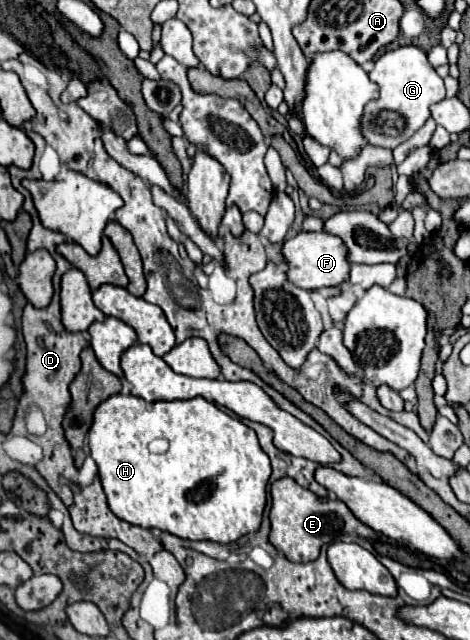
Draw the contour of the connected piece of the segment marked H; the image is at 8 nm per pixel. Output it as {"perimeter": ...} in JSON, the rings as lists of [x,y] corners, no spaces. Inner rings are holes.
{"perimeter":[[[111,395],[95,411],[87,443],[89,455],[99,467],[99,479],[109,509],[131,525],[161,529],[181,539],[205,539],[215,543],[237,541],[247,533],[255,533],[261,525],[271,475],[269,457],[259,447],[253,429],[203,397],[147,403],[135,395]]]}

